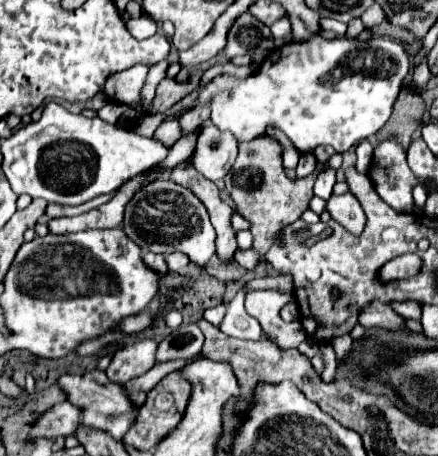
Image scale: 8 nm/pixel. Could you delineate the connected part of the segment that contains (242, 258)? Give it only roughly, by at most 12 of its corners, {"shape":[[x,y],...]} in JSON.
{"shape":[[238,250],[236,262],[246,270],[260,264],[254,250]]}

